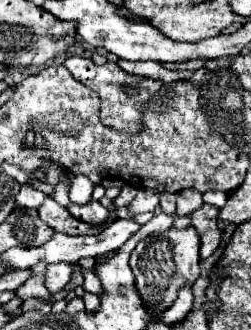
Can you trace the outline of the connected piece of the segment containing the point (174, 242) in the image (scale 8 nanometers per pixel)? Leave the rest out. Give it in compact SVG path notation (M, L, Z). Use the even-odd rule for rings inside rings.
M170 228L164 234L158 236L148 236L144 238L132 252L130 256L130 266L136 278L136 290L140 298L144 298L148 310L152 314L162 314L172 306L172 300L176 300L176 294L180 286L194 284L200 276L200 238L194 228L186 230L176 230Z

